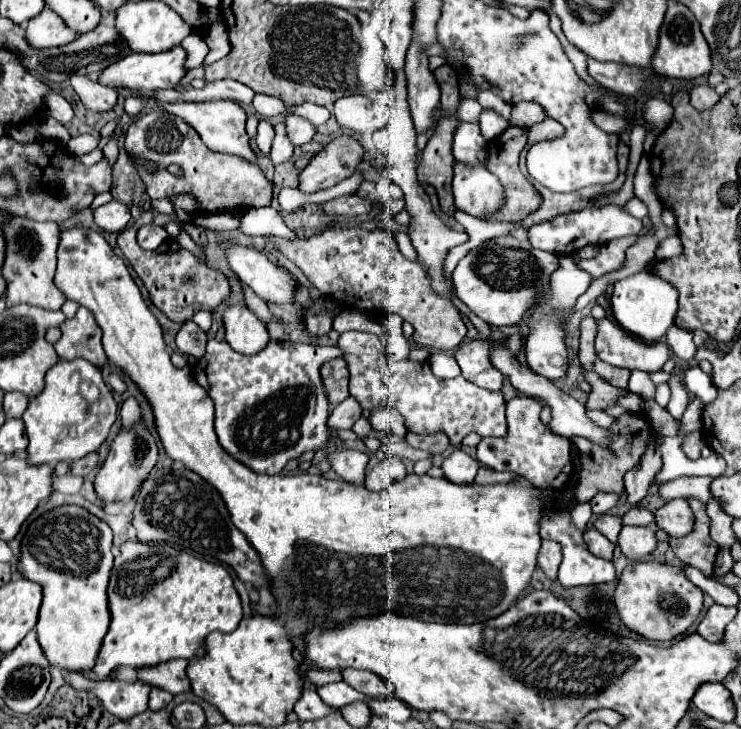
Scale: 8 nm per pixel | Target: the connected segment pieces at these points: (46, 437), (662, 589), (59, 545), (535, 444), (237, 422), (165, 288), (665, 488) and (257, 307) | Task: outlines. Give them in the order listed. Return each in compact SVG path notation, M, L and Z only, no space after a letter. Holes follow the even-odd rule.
M80 357L72 361L58 361L46 373L44 391L28 403L28 409L22 415L28 437L28 463L58 463L60 457L74 461L96 451L116 421L116 409L118 405L112 397L112 389L104 383L98 367ZM62 439L66 439L66 443L62 451L56 451L54 445Z
M636 561L630 563L616 587L616 609L620 611L622 623L648 641L672 641L686 633L702 611L704 595L690 583L682 567L658 563L658 561Z
M64 505L64 507L56 507L50 509L46 513L42 513L38 519L34 519L28 525L28 531L24 533L22 545L20 545L20 563L18 563L18 571L22 573L22 577L38 583L42 587L42 605L40 605L40 615L38 615L38 623L36 623L36 633L38 633L38 643L46 655L46 659L52 665L58 665L60 669L68 669L68 671L88 671L88 667L92 667L92 663L96 661L96 655L100 651L100 643L108 631L108 599L106 599L106 587L108 587L108 579L110 579L110 571L112 571L112 529L100 521L98 517L94 517L92 513L88 513L84 507L78 505Z
M514 397L506 403L508 435L502 439L482 439L478 445L478 461L496 471L512 471L528 479L540 489L564 489L570 475L560 475L564 467L572 465L570 441L554 435L546 425L540 423L542 405L536 399Z
M208 339L202 361L194 365L194 381L202 385L216 405L214 431L222 449L242 465L256 473L280 475L288 461L300 457L306 451L322 449L328 443L326 419L330 415L328 399L320 379L320 367L330 359L342 357L340 347L316 347L308 343L292 341L268 341L266 347L256 355L236 353L226 341Z
M151 210L143 212L132 227L124 229L118 233L117 237L117 244L122 255L130 261L130 265L142 279L144 287L150 293L152 305L158 307L174 323L184 323L192 319L192 315L198 309L206 309L206 311L216 309L220 301L224 301L230 295L230 287L224 275L200 263L190 251L182 249L181 246L174 247L174 243L169 242L169 239L154 250L140 249L140 245L136 243L137 230L144 225L151 224L152 219Z
M678 477L664 483L658 489L658 497L662 501L672 501L676 497L696 497L706 503L710 499L710 483L712 477Z
M240 281L240 285L242 285L242 291L244 291L244 301L246 301L246 305L248 305L264 323L268 323L268 321L270 321L270 311L268 311L268 307L266 307L264 299L258 297L246 283Z

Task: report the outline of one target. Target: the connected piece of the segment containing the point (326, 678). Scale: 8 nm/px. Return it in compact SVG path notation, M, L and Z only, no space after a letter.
M310 667L308 671L306 671L306 677L316 685L316 687L320 687L320 685L324 685L324 683L332 683L332 681L340 681L342 679L342 675L340 675L340 671L316 671L314 667Z

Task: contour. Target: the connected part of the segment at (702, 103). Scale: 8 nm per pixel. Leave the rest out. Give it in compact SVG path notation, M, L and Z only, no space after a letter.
M696 85L692 91L690 91L690 103L692 107L696 107L698 111L704 111L704 109L712 109L716 103L718 103L720 95L710 87L710 85Z

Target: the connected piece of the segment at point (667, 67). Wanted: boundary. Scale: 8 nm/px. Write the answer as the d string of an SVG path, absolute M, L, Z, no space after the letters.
M668 1L666 19L660 29L658 51L656 51L652 63L654 63L656 73L660 73L662 77L670 77L670 79L696 79L696 77L710 73L710 69L712 69L710 47L700 31L700 23L696 21L696 17L692 15L692 11L686 5L678 3L678 1Z

